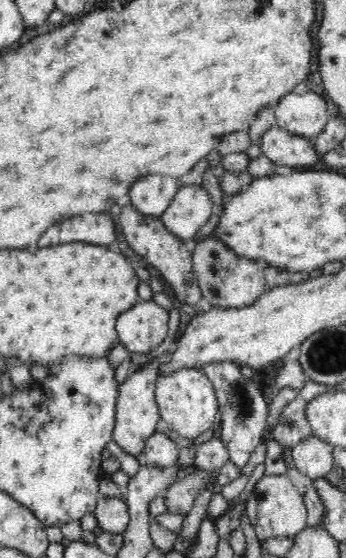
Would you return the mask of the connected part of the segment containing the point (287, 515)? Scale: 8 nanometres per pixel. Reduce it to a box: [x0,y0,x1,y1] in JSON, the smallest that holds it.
[246,474,307,542]

